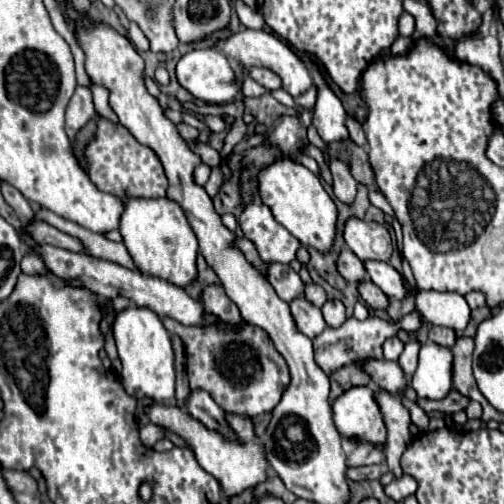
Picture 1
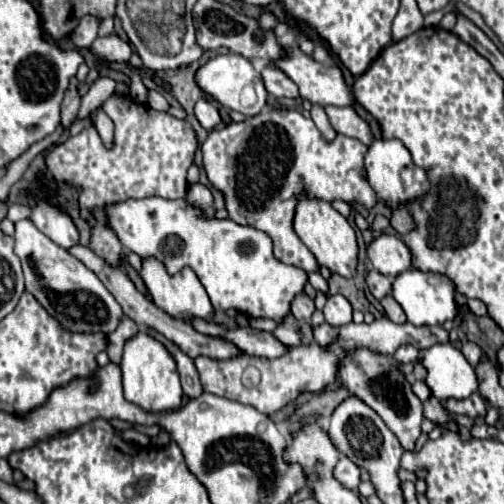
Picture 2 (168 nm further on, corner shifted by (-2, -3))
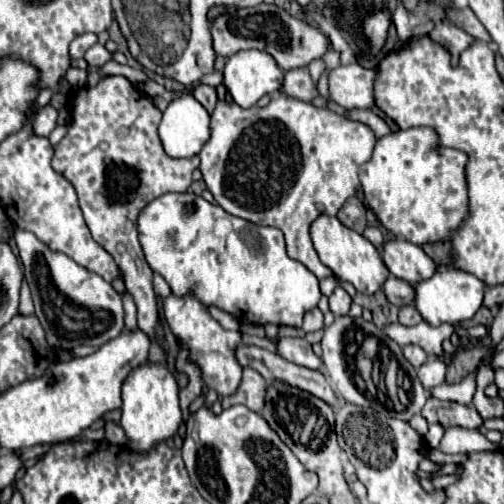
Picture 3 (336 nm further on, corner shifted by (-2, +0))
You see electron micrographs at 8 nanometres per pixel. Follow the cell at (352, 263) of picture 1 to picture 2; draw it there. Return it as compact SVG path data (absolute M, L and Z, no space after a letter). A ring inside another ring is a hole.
M369 269L367 271L365 283L367 283L367 287L369 287L369 291L371 291L371 295L375 299L381 299L381 297L385 297L385 295L391 293L391 279L385 277L385 275L381 275L375 269Z

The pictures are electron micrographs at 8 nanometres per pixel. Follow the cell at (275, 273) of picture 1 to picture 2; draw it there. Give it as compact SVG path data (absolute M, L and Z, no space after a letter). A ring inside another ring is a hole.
M297 295L293 301L291 301L291 313L299 319L299 321L307 321L311 317L311 313L315 311L315 305L313 305L313 299L309 295Z

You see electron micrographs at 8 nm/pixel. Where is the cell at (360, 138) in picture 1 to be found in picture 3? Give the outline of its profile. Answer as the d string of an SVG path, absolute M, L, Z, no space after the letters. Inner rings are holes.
M409 128L379 138L371 160L359 168L359 178L369 208L373 210L377 220L395 236L423 246L441 240L451 240L451 236L461 228L463 220L469 216L465 166L467 154L455 148L443 148L433 128Z

